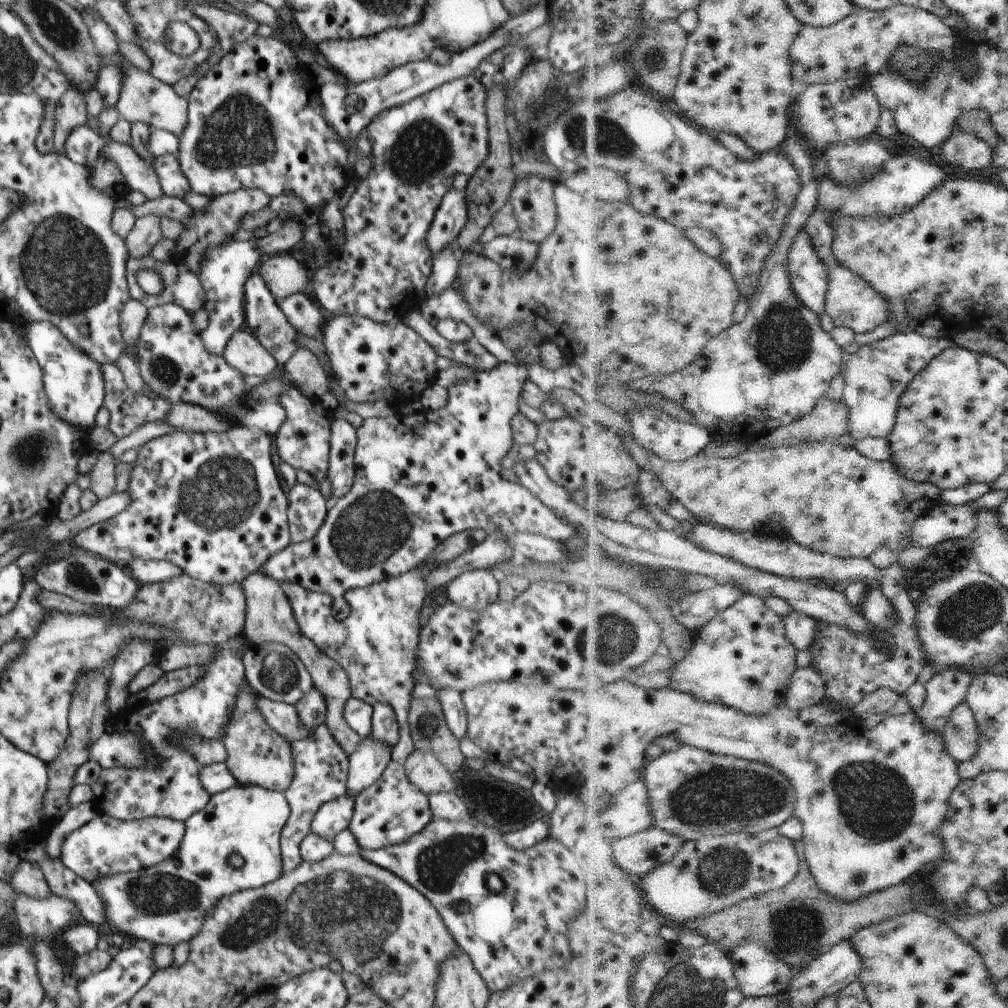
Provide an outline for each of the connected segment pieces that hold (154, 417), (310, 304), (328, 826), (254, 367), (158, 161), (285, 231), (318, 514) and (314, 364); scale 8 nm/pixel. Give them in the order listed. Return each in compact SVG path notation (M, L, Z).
M116 364L102 365L102 376L104 376L105 398L104 405L110 412L110 424L107 427L117 439L125 438L143 426L152 427L158 420L166 418L172 404L166 402L160 396L150 395L148 392L136 394L132 392L124 381L122 372Z
M297 293L275 300L294 330L308 338L320 339L325 325L322 309L316 306L310 293Z
M347 794L323 804L312 819L311 832L332 843L335 836L348 829L354 809L355 799Z
M246 328L238 330L227 342L223 358L242 375L272 375L278 364Z
M172 154L160 156L160 158L155 158L153 164L160 178L160 186L162 186L164 195L184 200L184 194L191 189L186 176L180 169L177 156Z
M292 219L282 220L280 230L272 234L260 236L255 240L258 250L264 257L281 254L282 252L291 252L292 246L302 242L302 224Z
M296 482L290 486L286 498L289 504L287 519L291 542L312 540L325 522L329 508L325 496L316 488Z
M298 348L284 369L308 398L321 398L328 390L326 374L318 358L308 348Z

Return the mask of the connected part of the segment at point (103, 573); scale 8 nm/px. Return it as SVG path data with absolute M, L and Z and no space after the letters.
M79 547L68 558L44 564L38 570L35 580L46 591L74 598L85 605L98 605L114 610L132 603L139 589L138 583L126 575L122 567Z

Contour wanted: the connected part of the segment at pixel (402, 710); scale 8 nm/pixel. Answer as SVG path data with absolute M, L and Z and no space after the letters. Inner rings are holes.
M489 533L487 537L458 558L441 565L426 565L410 569L397 577L388 577L382 582L364 589L350 589L344 598L350 606L350 614L344 620L332 617L333 597L305 589L296 583L281 583L288 597L300 632L308 637L326 656L333 657L345 668L349 676L351 696L368 704L389 704L399 724L399 743L391 750L391 760L408 758L415 749L411 736L408 715L417 670L416 655L419 643L420 614L432 592L442 592L451 580L460 573L474 570L491 570L496 564L509 561L513 554L503 533Z

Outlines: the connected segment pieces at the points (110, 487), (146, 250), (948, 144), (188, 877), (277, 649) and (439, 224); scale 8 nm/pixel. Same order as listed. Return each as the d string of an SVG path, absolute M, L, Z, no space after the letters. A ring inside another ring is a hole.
M108 451L99 453L99 458L88 473L88 488L99 499L110 496L116 490L116 460Z
M148 214L137 218L132 231L126 236L125 246L129 256L140 258L153 254L162 238L161 218Z
M957 131L943 144L944 156L947 162L954 166L963 166L966 170L986 170L994 166L994 155L992 145L974 133Z
M236 784L210 796L209 803L202 810L185 820L185 836L173 858L139 871L104 875L91 882L105 904L105 921L114 932L120 932L132 941L142 939L152 945L171 947L188 943L200 932L204 917L220 899L236 891L260 888L282 876L280 839L290 813L290 805L283 792L258 785ZM232 854L242 856L242 868L232 868L228 864Z
M274 641L264 644L250 643L248 652L243 654L243 665L246 682L258 695L271 701L296 706L297 702L314 687L311 674L300 657L287 646Z
M450 188L436 210L426 242L432 255L442 252L450 242L458 239L458 234L468 220L467 201L463 192Z

